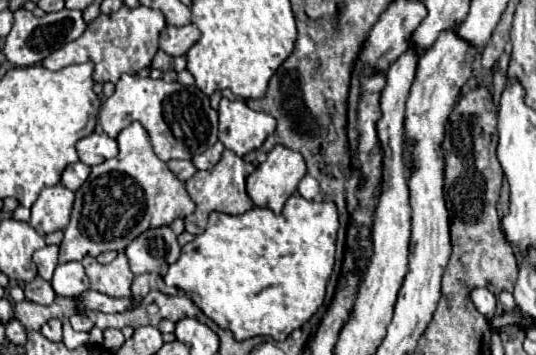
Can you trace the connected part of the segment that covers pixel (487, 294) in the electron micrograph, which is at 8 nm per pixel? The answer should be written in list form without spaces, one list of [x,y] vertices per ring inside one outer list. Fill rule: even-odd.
[[[476,288],[470,296],[472,296],[472,302],[474,302],[476,310],[486,320],[490,320],[494,316],[494,310],[496,310],[496,296],[488,288]]]

